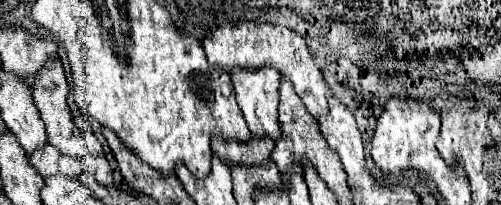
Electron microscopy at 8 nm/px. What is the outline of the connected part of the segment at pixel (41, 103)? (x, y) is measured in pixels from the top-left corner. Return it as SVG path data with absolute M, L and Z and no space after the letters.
M54 60L50 64L46 64L40 72L38 72L38 78L34 80L34 86L32 86L32 96L34 96L34 104L38 106L40 110L40 116L46 124L46 134L48 134L48 142L52 146L56 146L62 154L66 156L84 156L84 154L92 154L92 156L100 156L104 158L104 150L102 150L102 144L90 136L90 146L86 146L82 134L78 132L76 124L72 122L70 118L70 110L68 110L68 104L66 104L66 96L68 96L68 84L66 84L66 76L64 76L64 70L62 70L62 64L60 60Z

